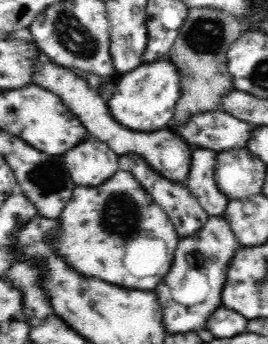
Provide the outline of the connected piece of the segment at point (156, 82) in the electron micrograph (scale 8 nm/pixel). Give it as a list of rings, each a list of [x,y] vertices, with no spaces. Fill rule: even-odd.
[[[170,59],[140,64],[114,80],[113,93],[106,100],[112,118],[130,130],[152,133],[169,128],[175,105],[180,97],[180,74]]]

